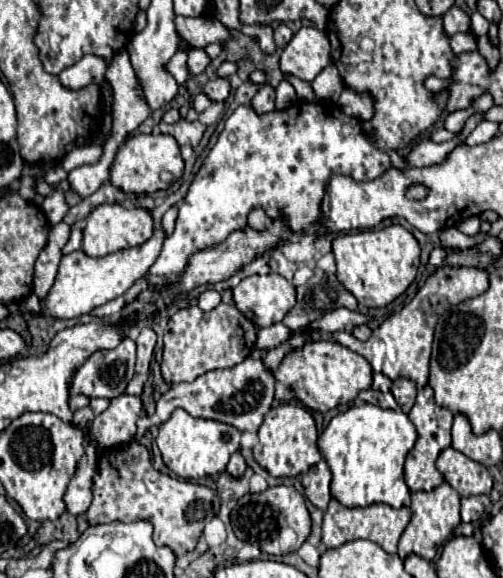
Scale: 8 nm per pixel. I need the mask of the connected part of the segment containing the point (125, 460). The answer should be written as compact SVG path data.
M136 442L102 452L92 492L94 500L86 512L90 524L148 520L154 524L154 542L170 546L176 554L194 550L204 526L220 510L220 500L212 488L154 470L148 450Z

